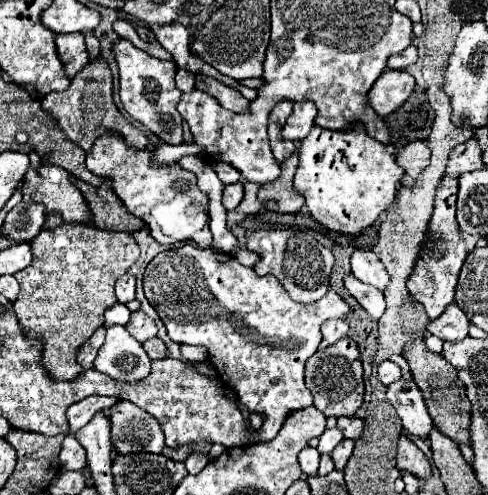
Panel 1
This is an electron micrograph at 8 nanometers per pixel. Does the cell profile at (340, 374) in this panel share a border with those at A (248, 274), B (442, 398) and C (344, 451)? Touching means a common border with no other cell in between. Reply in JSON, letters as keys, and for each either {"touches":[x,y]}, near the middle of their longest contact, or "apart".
{"A":{"touches":[304,377]},"B":"apart","C":"apart"}

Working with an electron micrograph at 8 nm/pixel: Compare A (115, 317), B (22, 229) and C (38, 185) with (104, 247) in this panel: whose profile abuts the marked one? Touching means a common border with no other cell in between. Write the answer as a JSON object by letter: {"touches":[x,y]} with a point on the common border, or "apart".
{"A":{"touches":[105,310]},"B":{"touches":[36,235]},"C":{"touches":[76,223]}}

